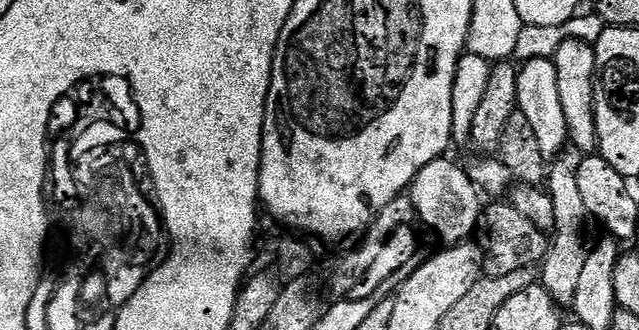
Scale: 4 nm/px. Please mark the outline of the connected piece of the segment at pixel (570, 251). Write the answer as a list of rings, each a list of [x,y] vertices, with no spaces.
[[[577,156],[565,157],[555,160],[548,169],[548,182],[550,181],[548,196],[554,208],[552,220],[554,220],[555,227],[558,228],[558,234],[552,237],[546,255],[540,262],[540,270],[542,269],[540,284],[558,303],[562,303],[562,301],[573,302],[574,293],[578,290],[580,283],[580,271],[586,269],[588,256],[587,248],[582,247],[582,228],[585,227],[586,221],[588,222],[588,214],[584,207],[584,199],[580,195],[579,158]]]

